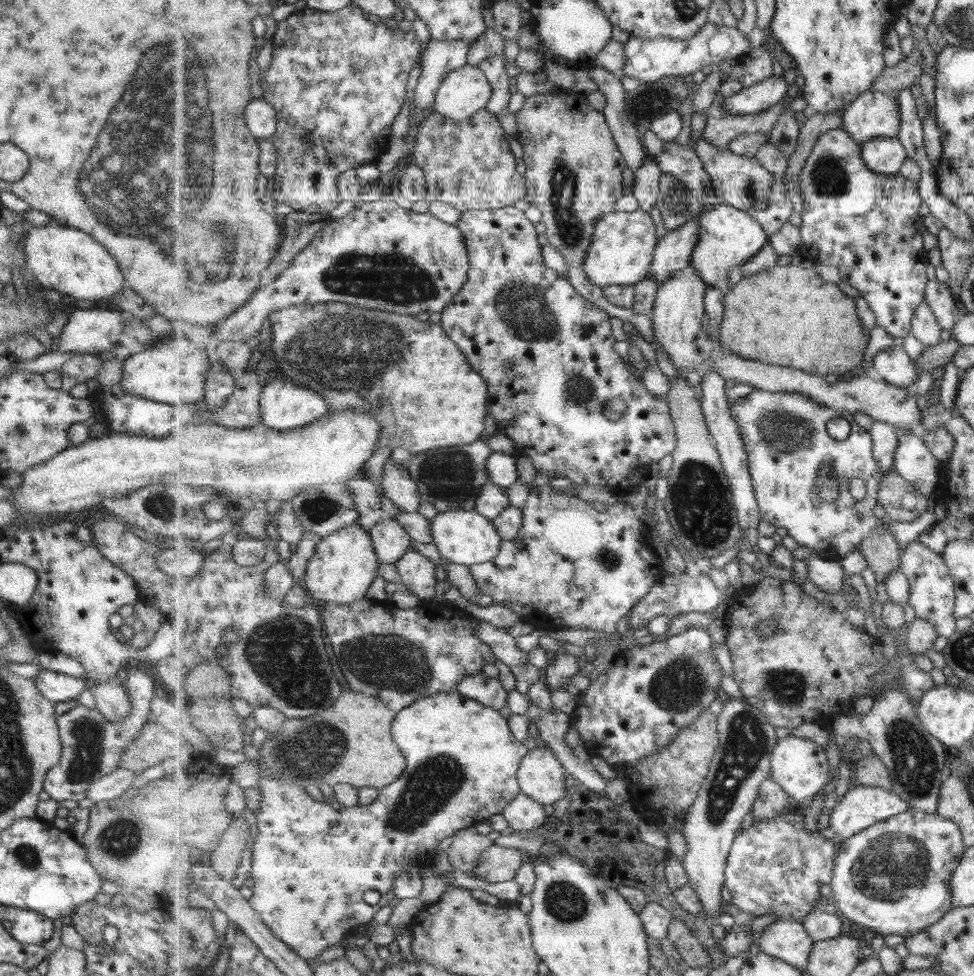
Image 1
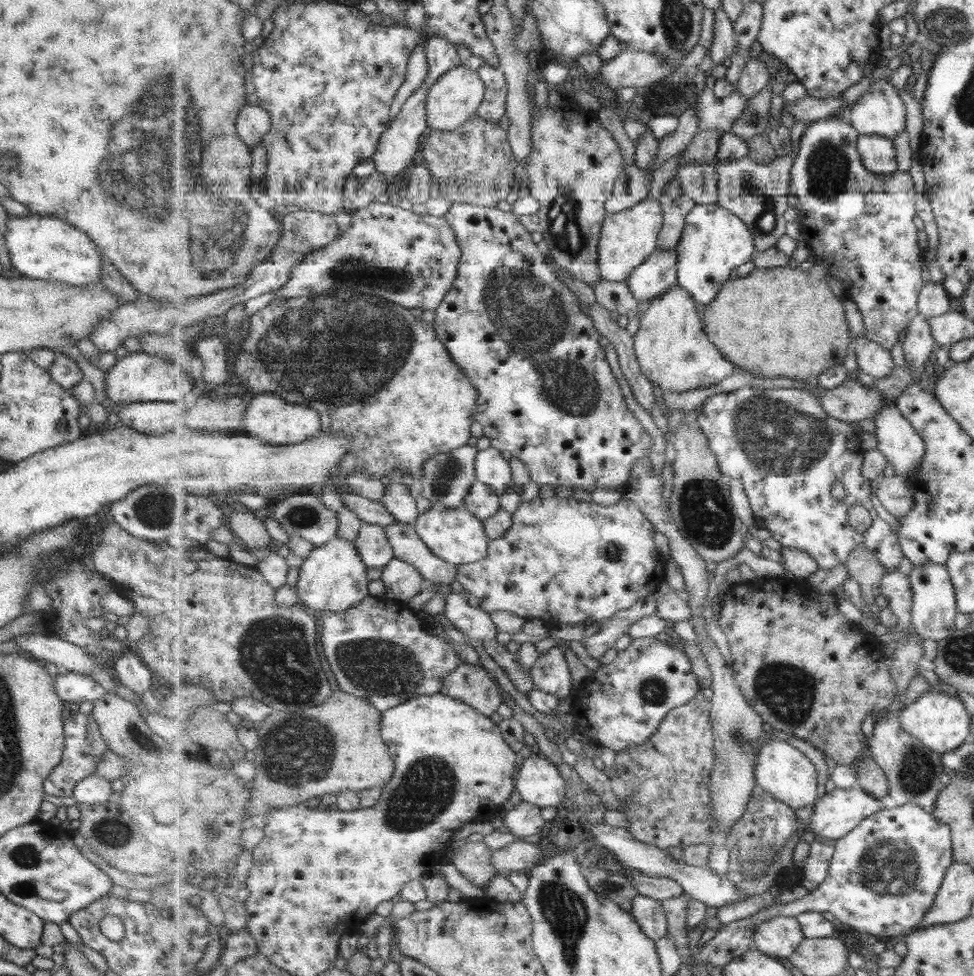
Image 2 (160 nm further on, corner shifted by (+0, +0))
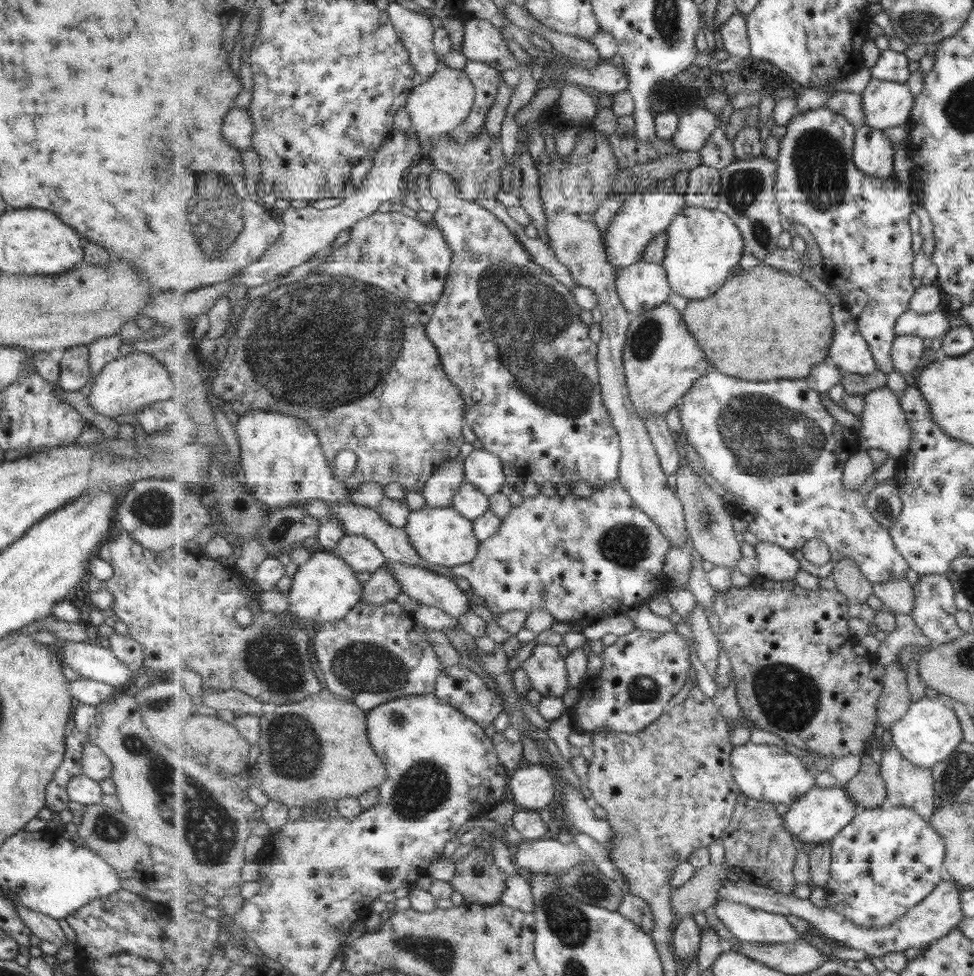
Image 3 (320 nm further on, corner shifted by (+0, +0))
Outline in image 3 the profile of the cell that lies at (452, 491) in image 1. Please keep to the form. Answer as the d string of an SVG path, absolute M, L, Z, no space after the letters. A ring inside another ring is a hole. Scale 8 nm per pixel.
M451 459L440 466L426 482L424 497L426 504L433 508L451 507L454 496L466 482L464 460Z

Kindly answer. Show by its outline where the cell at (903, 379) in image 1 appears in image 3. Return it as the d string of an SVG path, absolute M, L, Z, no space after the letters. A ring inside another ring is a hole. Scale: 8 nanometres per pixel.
M844 304L833 307L835 321L835 340L829 357L839 370L854 374L871 374L879 368L873 352L865 338L859 332L857 322Z

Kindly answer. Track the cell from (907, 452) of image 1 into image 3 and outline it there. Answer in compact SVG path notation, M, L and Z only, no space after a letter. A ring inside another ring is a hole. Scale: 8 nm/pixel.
M877 388L865 394L864 397L865 410L859 417L862 426L857 434L858 440L861 441L861 450L879 449L894 460L902 460L909 454L913 436L901 400L892 394L889 388Z

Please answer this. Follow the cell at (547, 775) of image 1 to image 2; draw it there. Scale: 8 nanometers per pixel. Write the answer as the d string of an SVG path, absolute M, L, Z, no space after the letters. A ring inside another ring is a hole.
M535 752L524 759L518 771L521 801L541 808L557 808L565 800L567 781L549 759Z

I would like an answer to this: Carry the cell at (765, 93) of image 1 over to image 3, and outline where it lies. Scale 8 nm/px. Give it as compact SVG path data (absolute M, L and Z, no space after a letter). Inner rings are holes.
M703 104L689 114L680 116L677 132L672 136L672 144L678 151L701 150L708 136L719 129L720 115L715 115Z

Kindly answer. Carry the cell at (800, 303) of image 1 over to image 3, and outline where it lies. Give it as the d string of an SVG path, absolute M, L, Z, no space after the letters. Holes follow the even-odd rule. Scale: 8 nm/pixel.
M765 262L750 271L738 271L708 299L690 300L682 314L713 368L747 381L805 380L813 372L813 366L829 357L835 340L833 306L827 296L815 290L801 275L789 274Z

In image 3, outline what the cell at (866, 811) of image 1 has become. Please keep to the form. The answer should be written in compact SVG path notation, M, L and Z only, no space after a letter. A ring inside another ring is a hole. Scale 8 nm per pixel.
M835 784L831 788L815 787L809 790L801 800L797 800L790 806L785 816L785 827L791 835L802 842L818 844L830 843L845 826L849 826L855 820L855 816L861 812L859 805L849 797L845 788Z

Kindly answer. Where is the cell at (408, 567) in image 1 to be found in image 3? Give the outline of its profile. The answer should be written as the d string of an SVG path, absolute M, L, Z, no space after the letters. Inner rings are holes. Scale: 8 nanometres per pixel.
M388 564L381 567L377 572L371 574L371 577L364 583L363 602L369 605L383 606L403 594L403 589L399 581L394 577Z

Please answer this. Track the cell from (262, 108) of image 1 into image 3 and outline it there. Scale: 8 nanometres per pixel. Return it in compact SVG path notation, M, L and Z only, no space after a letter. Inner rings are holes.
M233 109L225 118L223 136L241 151L252 148L252 136L255 132L253 117L247 109Z

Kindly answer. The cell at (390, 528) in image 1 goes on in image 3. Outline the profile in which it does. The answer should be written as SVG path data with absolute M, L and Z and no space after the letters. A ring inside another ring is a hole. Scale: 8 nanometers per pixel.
M345 535L335 550L355 572L377 572L383 567L388 558L381 549L370 539L364 536Z

